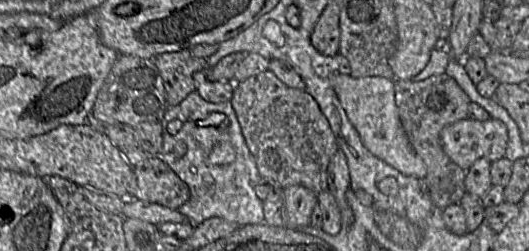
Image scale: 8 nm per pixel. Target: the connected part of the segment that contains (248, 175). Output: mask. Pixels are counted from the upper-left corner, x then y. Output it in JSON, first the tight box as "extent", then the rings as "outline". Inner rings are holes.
{"extent":[161,91,264,226],"outline":[[[196,91],[190,93],[181,103],[167,107],[163,118],[163,146],[161,156],[168,156],[176,141],[182,140],[187,145],[186,154],[177,160],[168,160],[171,169],[187,184],[190,198],[178,208],[190,222],[198,225],[212,217],[221,217],[241,226],[264,223],[263,204],[255,192],[255,186],[261,176],[255,158],[250,153],[242,135],[230,101],[210,103]],[[212,113],[223,113],[228,117],[225,128],[199,126],[198,121],[206,119]],[[179,120],[181,128],[176,134],[167,132],[168,122]]]}

